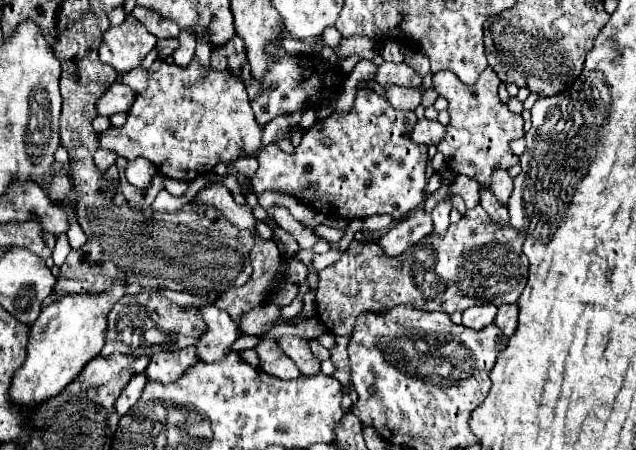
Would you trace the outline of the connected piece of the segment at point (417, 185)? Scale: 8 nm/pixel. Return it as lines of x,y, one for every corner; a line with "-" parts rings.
357,90
353,108
345,114
333,112
325,120
315,122
293,154
283,152
275,144
265,146
257,156
259,168
253,176
253,192
271,190
295,196
301,204
335,220
371,214
405,218
423,204
427,186
427,146
417,146
409,138
415,124
415,112
393,108
385,96
373,90

